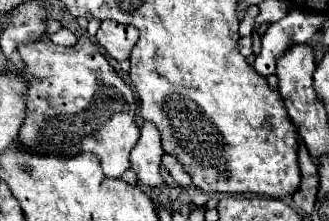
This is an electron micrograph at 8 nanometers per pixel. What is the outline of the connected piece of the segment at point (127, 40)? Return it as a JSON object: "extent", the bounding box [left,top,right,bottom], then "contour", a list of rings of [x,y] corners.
{"extent":[96,20,138,62],"contour":[[[104,20],[96,38],[98,38],[98,44],[104,46],[104,50],[114,60],[122,62],[130,56],[134,44],[138,42],[138,30],[134,30],[134,26],[118,24],[114,20]]]}

